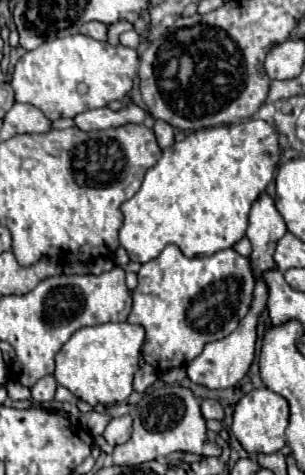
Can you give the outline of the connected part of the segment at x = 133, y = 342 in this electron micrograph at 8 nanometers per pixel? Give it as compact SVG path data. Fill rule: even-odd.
M104 323L98 327L84 327L80 331L76 331L70 341L58 351L56 355L56 381L60 385L64 385L68 391L74 393L74 397L90 403L90 405L116 405L128 399L128 395L132 393L132 379L134 373L140 367L140 351L142 351L142 343L144 343L144 327L142 325L132 325L132 323Z

